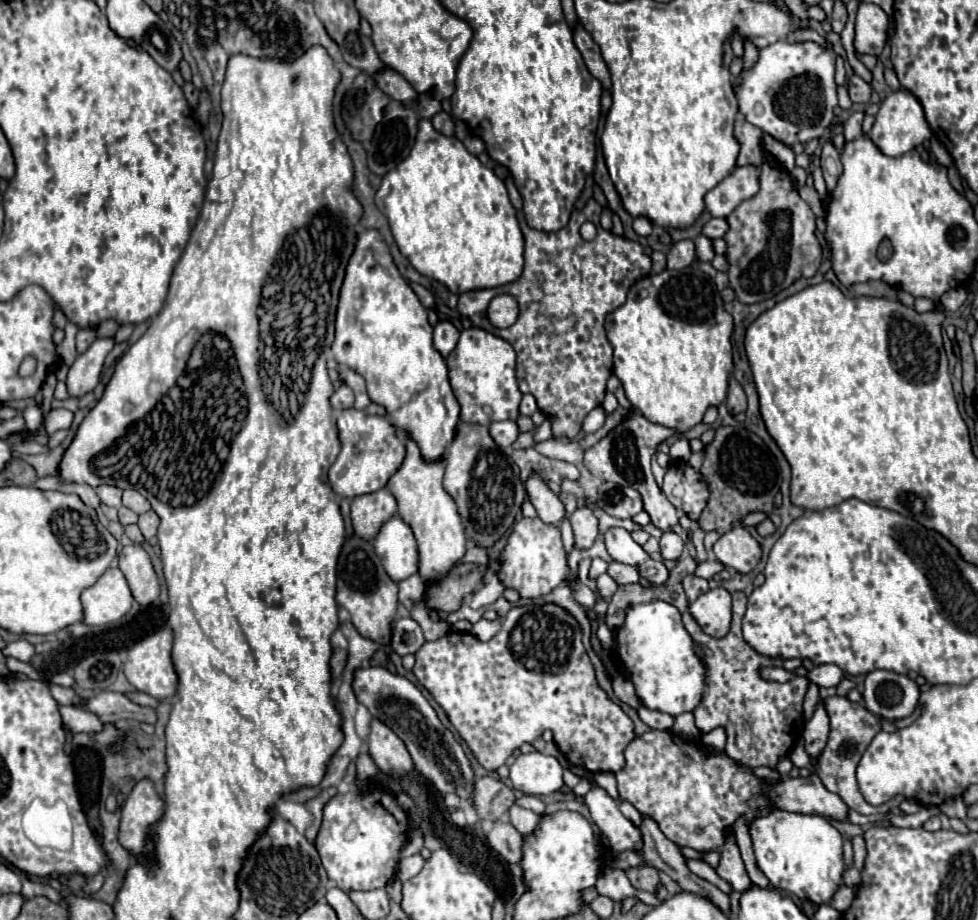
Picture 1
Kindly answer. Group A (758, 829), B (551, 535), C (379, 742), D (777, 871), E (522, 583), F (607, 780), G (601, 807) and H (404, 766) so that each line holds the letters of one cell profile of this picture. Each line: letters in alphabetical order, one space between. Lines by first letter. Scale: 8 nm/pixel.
A D
B E
C H
F
G

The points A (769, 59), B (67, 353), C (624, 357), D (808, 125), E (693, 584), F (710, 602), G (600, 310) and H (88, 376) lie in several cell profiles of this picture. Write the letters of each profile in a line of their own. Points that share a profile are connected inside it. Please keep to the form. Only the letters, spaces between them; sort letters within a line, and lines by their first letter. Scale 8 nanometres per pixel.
A D
B
C
E
F
G
H

